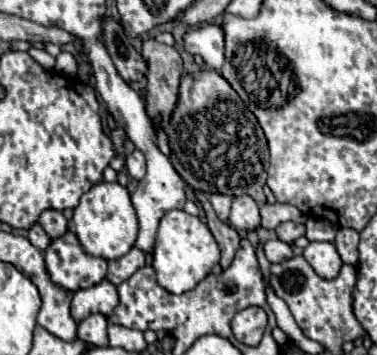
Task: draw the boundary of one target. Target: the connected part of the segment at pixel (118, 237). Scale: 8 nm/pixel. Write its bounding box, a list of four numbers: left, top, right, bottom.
[72,182,138,260]

